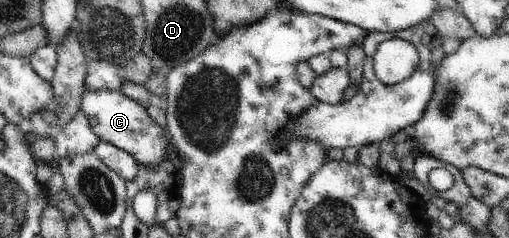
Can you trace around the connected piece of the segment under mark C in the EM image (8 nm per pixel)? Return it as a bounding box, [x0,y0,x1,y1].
[82,88,169,169]

